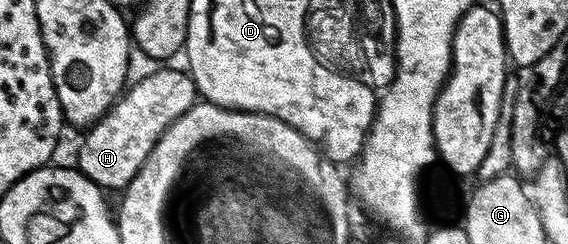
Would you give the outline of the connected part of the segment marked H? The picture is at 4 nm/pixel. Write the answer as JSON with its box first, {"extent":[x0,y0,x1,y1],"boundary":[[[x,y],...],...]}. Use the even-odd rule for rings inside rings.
{"extent":[74,65,198,192],"boundary":[[[172,65],[161,66],[164,67],[161,71],[152,71],[142,76],[136,84],[133,82],[100,122],[93,123],[83,132],[84,140],[74,160],[75,166],[105,192],[123,192],[141,165],[148,160],[165,129],[198,102],[196,82],[187,70],[175,71],[168,66]]]}

